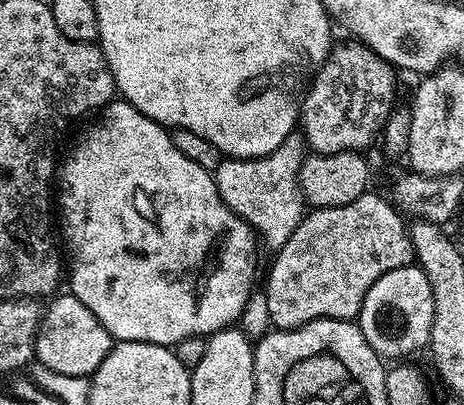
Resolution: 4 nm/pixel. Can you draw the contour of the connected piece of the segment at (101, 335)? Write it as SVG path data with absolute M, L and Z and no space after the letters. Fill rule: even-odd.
M64 292L64 297L56 296L43 310L43 321L39 325L39 334L35 340L34 360L40 365L49 367L61 375L77 375L90 378L92 373L105 363L111 353L113 338L109 331L71 292Z

